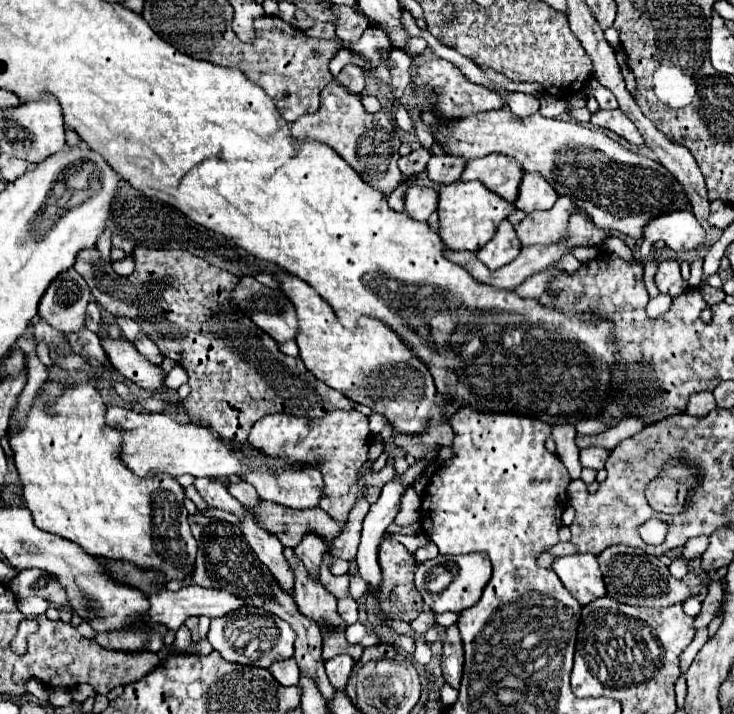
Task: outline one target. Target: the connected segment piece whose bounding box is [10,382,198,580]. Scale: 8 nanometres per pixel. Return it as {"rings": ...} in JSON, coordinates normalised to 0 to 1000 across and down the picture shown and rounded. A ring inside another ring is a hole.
{"rings":[[[123,535],[93,538],[74,566],[65,566],[57,552],[49,552],[33,594],[14,599],[14,625],[30,672],[30,697],[54,742],[79,748],[125,779],[172,782],[188,793],[215,793],[226,804],[226,812],[245,812],[262,804],[270,762],[256,737],[251,683],[232,664],[191,669],[172,655],[163,644],[166,608],[144,594],[144,566]]]}

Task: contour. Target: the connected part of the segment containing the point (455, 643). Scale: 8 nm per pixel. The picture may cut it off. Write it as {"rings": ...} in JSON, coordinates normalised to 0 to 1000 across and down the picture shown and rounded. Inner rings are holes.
{"rings":[[[621,877],[608,880],[605,891],[605,919],[602,919],[602,944],[605,952],[624,966],[627,961],[627,950],[629,950],[629,933],[632,933],[632,905],[629,905],[629,894]]]}

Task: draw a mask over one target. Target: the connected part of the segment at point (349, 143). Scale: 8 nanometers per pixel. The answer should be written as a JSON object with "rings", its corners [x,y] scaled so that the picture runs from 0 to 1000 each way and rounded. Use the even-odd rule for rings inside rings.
{"rings":[[[450,115],[439,132],[436,132],[436,151],[428,160],[409,162],[403,171],[395,174],[398,190],[417,196],[433,196],[447,204],[452,204],[482,238],[504,255],[504,261],[520,266],[526,275],[534,272],[534,266],[548,255],[548,241],[542,238],[540,224],[545,221],[545,190],[542,179],[531,174],[531,168],[518,160],[504,160],[496,154],[490,134],[474,129],[466,118]]]}

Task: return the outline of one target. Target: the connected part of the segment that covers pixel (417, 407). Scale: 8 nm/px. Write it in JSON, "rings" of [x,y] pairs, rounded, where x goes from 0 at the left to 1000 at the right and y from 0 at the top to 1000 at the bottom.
{"rings":[[[381,384],[376,392],[403,429],[409,448],[403,482],[411,507],[431,529],[463,546],[480,563],[499,566],[507,577],[526,583],[529,594],[545,608],[567,611],[586,597],[586,574],[594,555],[591,532],[580,510],[572,507],[526,454],[493,445],[485,465],[471,462],[460,451],[452,429],[439,420],[425,401],[395,384]]]}

